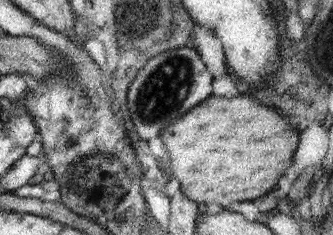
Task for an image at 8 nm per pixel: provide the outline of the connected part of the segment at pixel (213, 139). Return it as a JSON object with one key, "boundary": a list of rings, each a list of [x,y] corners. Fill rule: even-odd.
{"boundary":[[[241,91],[241,94],[231,98],[212,95],[203,100],[203,103],[165,127],[161,139],[171,161],[159,163],[159,168],[164,173],[179,177],[183,195],[197,202],[197,205],[217,203],[227,209],[235,201],[253,202],[253,199],[277,187],[277,181],[289,171],[289,167],[293,167],[293,155],[299,143],[299,129],[295,125],[289,125],[275,106],[267,106]]]}

